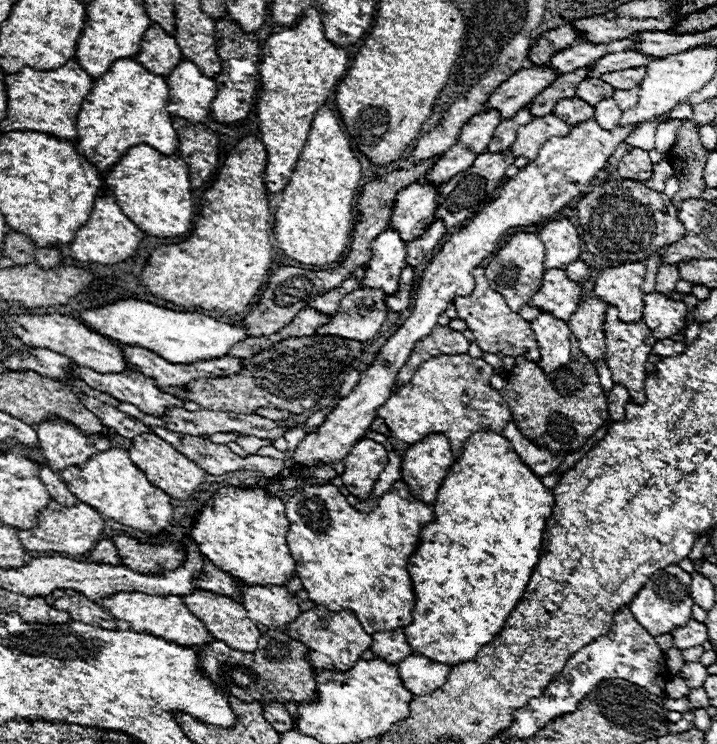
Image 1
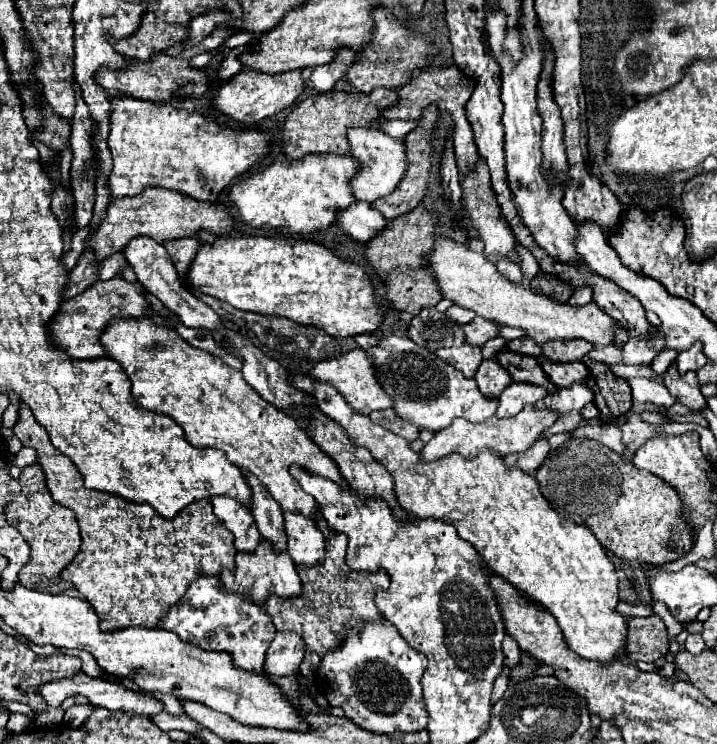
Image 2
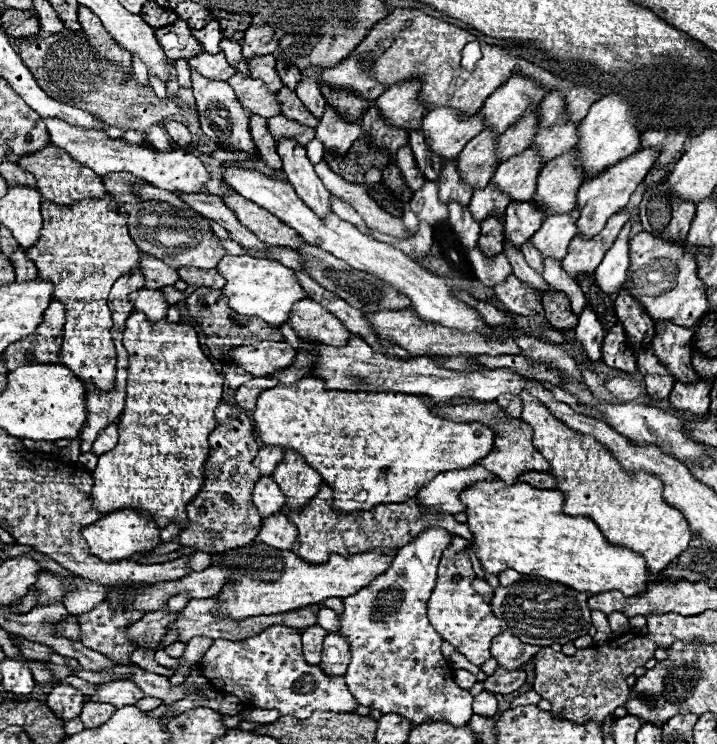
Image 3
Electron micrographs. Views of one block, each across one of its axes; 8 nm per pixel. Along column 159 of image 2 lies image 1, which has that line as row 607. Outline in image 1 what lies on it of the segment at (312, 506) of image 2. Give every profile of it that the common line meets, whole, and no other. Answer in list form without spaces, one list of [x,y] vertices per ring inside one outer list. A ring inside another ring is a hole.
[[[402,480],[390,486],[390,490],[380,498],[380,504],[372,512],[358,512],[332,484],[304,486],[288,494],[286,518],[290,520],[290,530],[286,540],[296,560],[296,576],[302,580],[302,586],[308,592],[310,600],[330,610],[352,610],[358,616],[362,628],[366,628],[366,632],[370,634],[396,630],[410,624],[414,592],[410,574],[406,570],[406,558],[418,546],[420,528],[434,520],[432,508],[418,502]]]

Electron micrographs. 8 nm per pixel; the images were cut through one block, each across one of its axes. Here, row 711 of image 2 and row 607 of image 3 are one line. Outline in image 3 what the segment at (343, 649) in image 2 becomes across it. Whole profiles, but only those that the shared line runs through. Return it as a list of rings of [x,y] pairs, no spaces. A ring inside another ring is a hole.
[[[428,528],[418,538],[414,538],[410,544],[402,546],[390,568],[376,576],[368,586],[364,586],[360,592],[342,598],[344,612],[340,616],[340,628],[338,634],[344,636],[350,644],[350,664],[344,674],[344,680],[358,700],[360,706],[368,706],[370,710],[380,710],[382,714],[398,714],[414,726],[424,722],[450,722],[452,726],[466,726],[472,718],[472,694],[458,688],[452,676],[450,662],[444,660],[440,648],[442,638],[436,634],[436,630],[430,626],[426,616],[426,602],[430,598],[430,592],[436,584],[436,568],[442,552],[450,546],[450,532],[444,528]]]

